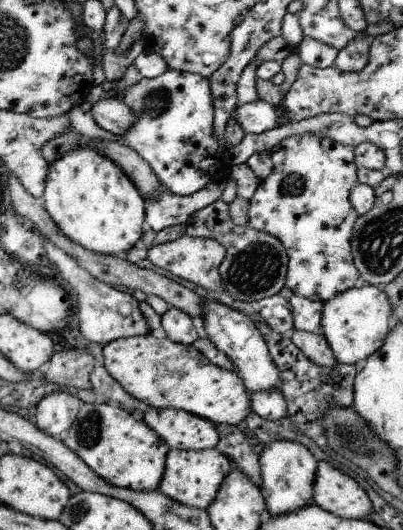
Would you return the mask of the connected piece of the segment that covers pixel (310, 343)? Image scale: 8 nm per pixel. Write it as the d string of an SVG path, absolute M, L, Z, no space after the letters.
M294 329L291 340L302 353L315 364L331 368L336 359L324 334Z

